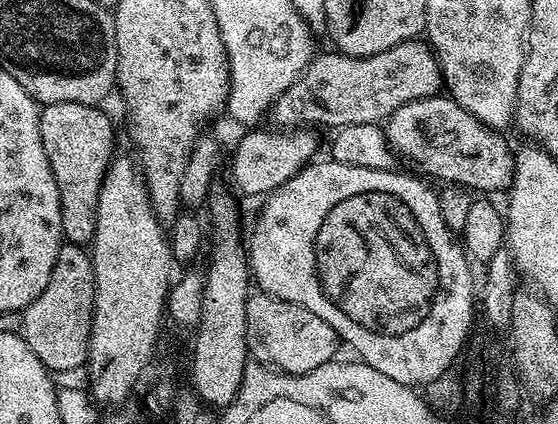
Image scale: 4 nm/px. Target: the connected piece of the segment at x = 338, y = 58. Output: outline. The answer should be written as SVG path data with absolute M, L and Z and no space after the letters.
M424 40L403 42L386 52L378 52L374 56L355 58L349 54L331 52L332 54L317 53L302 73L300 78L278 96L271 108L271 125L276 128L321 128L332 126L339 128L350 124L384 124L388 117L402 104L410 104L414 100L435 98L442 90L442 75L440 61L436 59L436 51Z

